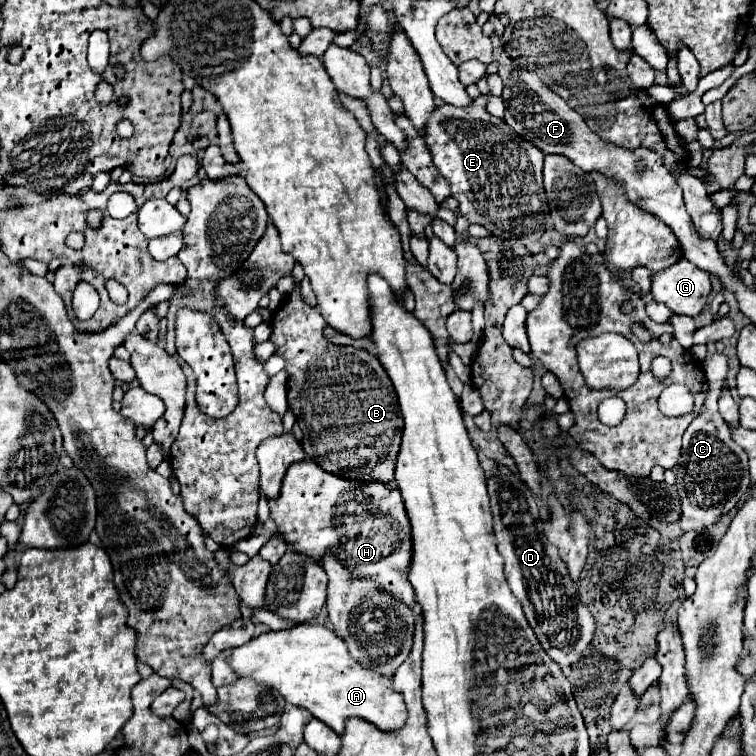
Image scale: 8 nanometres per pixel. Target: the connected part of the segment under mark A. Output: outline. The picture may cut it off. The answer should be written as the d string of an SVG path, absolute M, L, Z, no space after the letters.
M300 623L290 629L262 633L234 647L226 661L240 679L252 679L270 689L278 689L288 703L308 709L338 735L342 735L348 717L362 717L382 731L398 729L406 721L404 699L390 687L392 677L364 669L350 657L342 639L322 625Z

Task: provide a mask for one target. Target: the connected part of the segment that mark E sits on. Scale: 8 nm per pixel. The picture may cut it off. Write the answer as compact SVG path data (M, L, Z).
M476 97L470 107L438 107L426 123L426 143L432 153L432 161L450 183L452 195L458 199L458 213L468 219L468 223L484 225L492 235L510 237L516 233L516 219L546 213L546 195L542 185L542 161L544 153L532 143L514 133L514 129L504 121L486 111L486 97Z

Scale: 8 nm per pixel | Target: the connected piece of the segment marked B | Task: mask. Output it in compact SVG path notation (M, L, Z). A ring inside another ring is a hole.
M298 283L274 313L270 327L276 355L286 359L288 407L302 429L306 457L324 471L346 479L392 481L402 437L402 415L390 377L378 357L352 345L328 343L324 337L326 323L314 307L302 301ZM356 427L358 439L350 439L350 431L356 431Z

